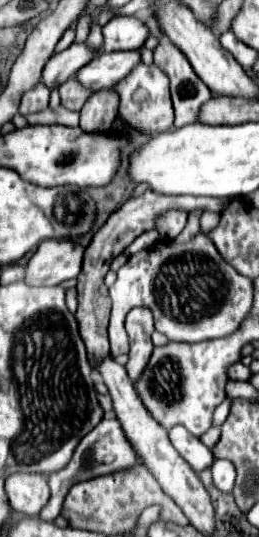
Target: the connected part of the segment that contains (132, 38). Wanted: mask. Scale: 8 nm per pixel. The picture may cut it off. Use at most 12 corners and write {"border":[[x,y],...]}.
{"border":[[113,17],[103,27],[103,49],[139,49],[149,27],[137,17]]}

